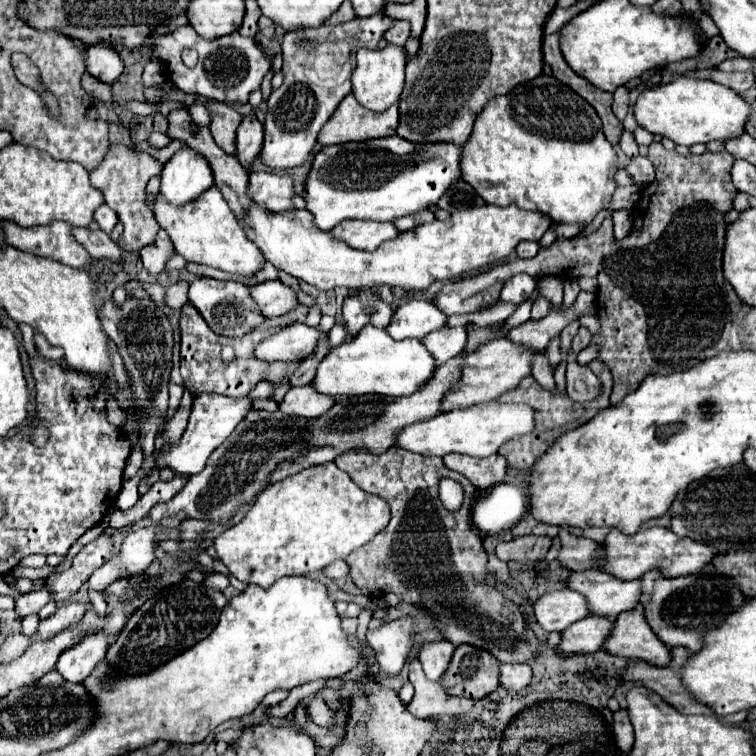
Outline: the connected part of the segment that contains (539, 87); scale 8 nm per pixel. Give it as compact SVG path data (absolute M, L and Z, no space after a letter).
M538 76L516 86L508 96L498 96L476 118L472 136L464 144L462 180L472 184L476 192L496 206L516 204L524 210L542 212L558 224L590 224L602 210L610 208L618 188L614 176L618 172L618 154L602 130L596 110L578 96L570 86L554 76Z

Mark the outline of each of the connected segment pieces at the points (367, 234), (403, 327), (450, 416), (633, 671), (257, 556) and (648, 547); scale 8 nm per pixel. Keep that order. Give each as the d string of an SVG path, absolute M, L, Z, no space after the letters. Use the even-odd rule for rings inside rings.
M344 220L332 228L334 236L340 236L348 246L358 250L376 250L382 242L398 238L402 232L392 222L374 220Z
M408 300L402 304L388 324L388 334L396 340L418 338L422 340L428 332L446 328L448 316L430 300Z
M480 404L464 410L442 412L436 420L426 420L420 424L412 424L400 432L396 446L418 452L424 456L446 456L450 452L468 454L476 458L492 456L500 450L500 446L514 436L526 436L534 430L534 410L528 404Z
M678 646L678 648L672 648L672 662L670 662L668 666L658 668L658 666L646 664L646 662L638 662L638 664L634 662L634 664L632 664L632 668L628 668L628 672L624 674L624 678L626 678L626 680L632 680L632 682L636 682L636 680L638 680L638 682L642 682L646 688L650 688L652 692L660 694L660 696L662 696L668 704L672 704L678 712L684 712L684 714L708 714L708 716L715 716L725 725L739 725L744 722L747 718L748 710L720 717L714 714L714 710L712 710L710 706L706 706L706 704L698 702L698 700L696 700L696 698L686 690L686 686L682 684L682 668L686 666L686 662L688 662L688 660L690 660L690 650L688 650L688 648Z
M326 462L310 466L264 488L256 496L246 516L214 538L214 550L232 576L246 584L268 588L278 578L306 576L316 570L324 570L336 560L344 560L352 550L372 540L388 524L388 520L390 508L384 500L380 500L380 496L362 492L344 470L336 468L334 462Z
M616 528L610 530L610 534L604 540L608 564L604 564L602 570L612 572L620 578L636 578L652 568L660 568L666 576L684 576L684 574L696 574L702 572L716 556L716 550L710 544L696 542L690 538L676 536L670 528L646 528L636 534L624 534Z

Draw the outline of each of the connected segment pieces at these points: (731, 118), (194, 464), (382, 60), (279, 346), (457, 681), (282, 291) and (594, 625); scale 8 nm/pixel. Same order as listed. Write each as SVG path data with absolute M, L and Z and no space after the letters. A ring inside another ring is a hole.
M680 76L674 82L648 88L644 94L638 96L634 106L636 122L650 130L652 134L660 134L670 138L674 144L694 146L694 144L708 144L710 140L726 140L738 138L744 134L744 126L752 114L752 104L746 102L738 92L730 86L712 82L712 80L698 80Z
M208 394L208 396L196 396L192 414L188 420L188 426L182 434L182 440L178 444L172 444L168 454L158 456L158 466L170 466L174 472L184 472L184 474L196 474L204 468L208 456L234 432L236 424L244 420L244 416L252 410L252 398L242 396L242 398L228 398L228 396L218 396L218 394Z
M388 44L386 48L360 48L356 54L356 68L352 72L352 94L364 108L372 108L374 112L384 112L390 108L404 88L404 66L408 62L406 50L396 44Z
M292 324L260 342L254 356L266 362L304 360L316 350L322 334L324 332L320 328L312 328L306 324Z
M460 644L442 684L448 688L448 694L480 700L500 686L498 664L500 662L490 652L472 644Z
M280 280L274 282L260 282L250 288L250 296L258 304L258 310L264 318L286 314L296 306L296 294L284 286Z
M590 614L588 618L572 624L572 628L566 628L562 632L562 642L560 642L560 652L568 654L590 654L598 652L606 638L610 636L614 626L612 618L604 616L594 616Z

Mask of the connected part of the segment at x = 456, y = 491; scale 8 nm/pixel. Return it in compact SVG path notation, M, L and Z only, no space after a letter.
M442 478L440 480L440 500L446 510L456 512L460 510L462 500L464 500L464 488L450 478Z

